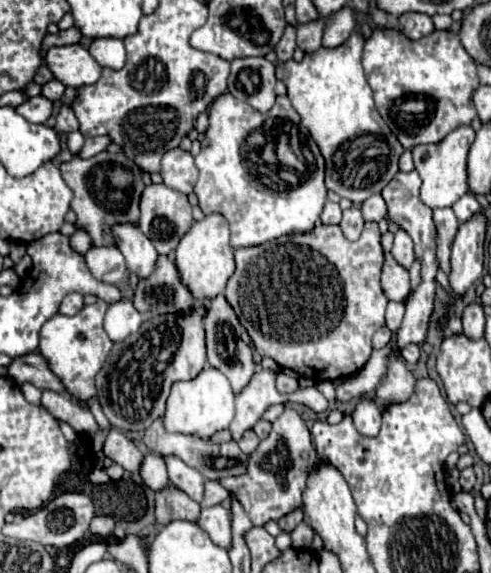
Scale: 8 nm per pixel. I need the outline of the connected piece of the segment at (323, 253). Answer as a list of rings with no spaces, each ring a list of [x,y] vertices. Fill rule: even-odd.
[[[367,222],[359,240],[355,242],[349,242],[339,226],[317,224],[305,234],[281,236],[253,248],[237,248],[235,264],[237,268],[227,282],[225,298],[235,310],[239,322],[249,332],[255,350],[263,358],[269,356],[279,366],[291,368],[313,382],[339,380],[357,372],[369,360],[371,336],[375,330],[385,326],[387,306],[387,298],[379,284],[383,248],[375,222]]]

